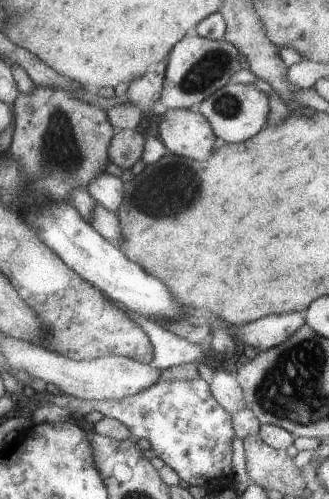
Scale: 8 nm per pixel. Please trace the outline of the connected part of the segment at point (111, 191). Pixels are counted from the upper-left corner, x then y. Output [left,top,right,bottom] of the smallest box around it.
[88,172,125,212]

